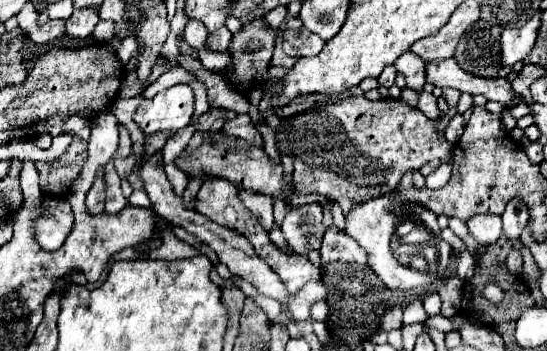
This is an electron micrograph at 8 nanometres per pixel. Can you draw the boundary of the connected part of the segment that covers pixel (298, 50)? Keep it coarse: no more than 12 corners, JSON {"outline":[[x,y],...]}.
{"outline":[[302,27],[283,33],[283,51],[313,57],[325,41]]}

